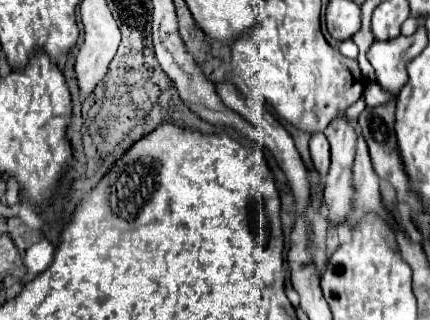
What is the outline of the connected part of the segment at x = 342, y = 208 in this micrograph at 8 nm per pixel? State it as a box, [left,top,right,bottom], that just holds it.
[324,114,356,226]

